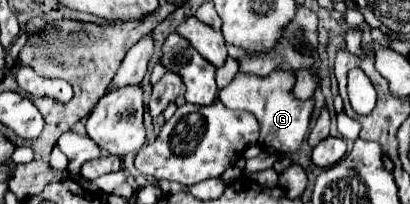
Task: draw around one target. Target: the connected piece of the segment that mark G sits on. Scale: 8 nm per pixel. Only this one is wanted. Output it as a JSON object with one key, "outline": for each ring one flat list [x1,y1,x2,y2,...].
{"outline":[[274,69,268,77,256,77,252,73,236,73,230,85,220,89,218,99,232,111,252,113,260,123,258,145,264,151,272,151,282,157,300,149,308,133,310,117,314,111,314,97,300,101,292,95,294,83,296,83,296,77,294,77,294,71,290,69]]}

